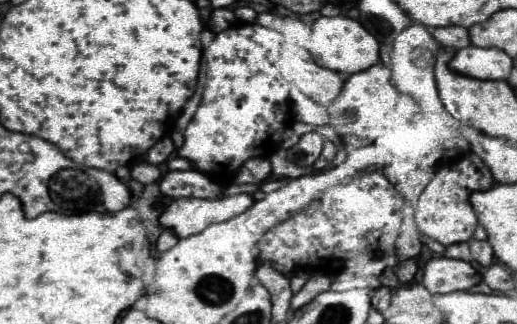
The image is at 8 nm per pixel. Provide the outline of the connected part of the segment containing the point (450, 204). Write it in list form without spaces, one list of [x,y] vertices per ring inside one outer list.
[[[475,153],[467,155],[465,159],[443,165],[443,169],[439,169],[437,175],[433,175],[433,179],[421,193],[419,203],[415,207],[415,223],[421,231],[421,235],[431,237],[431,239],[443,243],[445,247],[453,245],[453,243],[471,241],[475,227],[477,227],[477,217],[471,207],[469,197],[471,197],[471,193],[487,191],[493,185],[495,185],[495,181],[491,177],[491,171],[481,161],[481,157]]]

